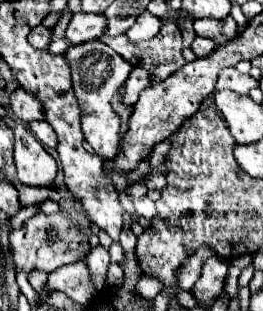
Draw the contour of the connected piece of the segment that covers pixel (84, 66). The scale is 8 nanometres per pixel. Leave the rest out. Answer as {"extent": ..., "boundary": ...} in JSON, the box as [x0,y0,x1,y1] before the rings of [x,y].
{"extent":[65,40,131,160],"boundary":[[[91,40],[91,42],[71,48],[65,54],[65,58],[71,64],[73,90],[83,110],[81,126],[83,126],[85,140],[91,144],[97,156],[101,156],[103,160],[113,160],[119,148],[119,118],[111,108],[111,98],[117,92],[117,88],[127,80],[131,66],[117,52],[113,52],[107,44],[99,40]]]}

